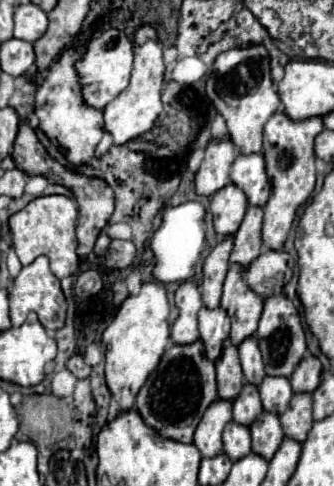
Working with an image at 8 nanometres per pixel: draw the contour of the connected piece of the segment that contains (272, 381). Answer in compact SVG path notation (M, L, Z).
M265 377L263 383L259 385L259 393L261 393L263 409L281 415L289 405L293 389L287 377Z

